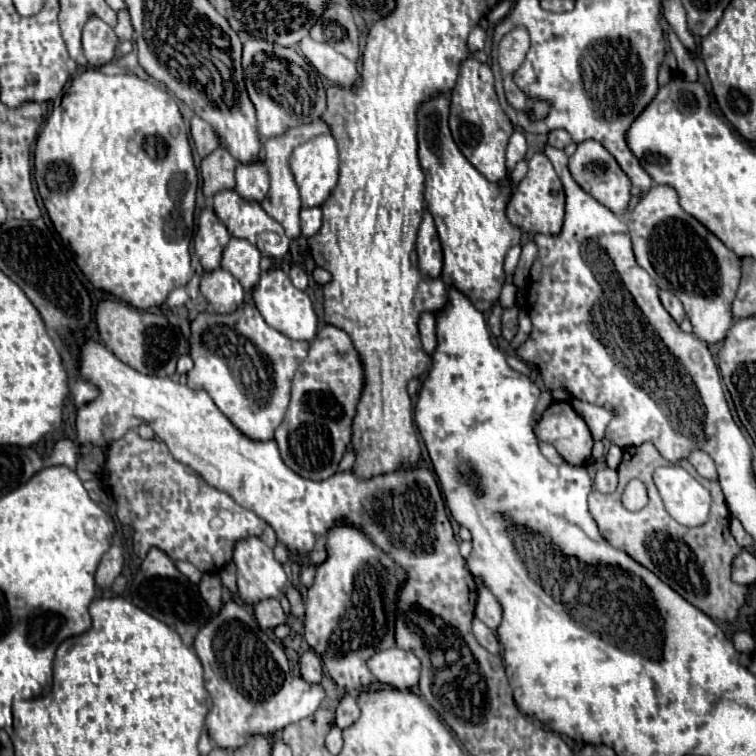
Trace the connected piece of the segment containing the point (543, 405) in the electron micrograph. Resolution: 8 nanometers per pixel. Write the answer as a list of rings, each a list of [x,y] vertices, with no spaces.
[[[545,389],[545,391],[541,391],[541,395],[539,395],[539,403],[537,403],[537,407],[535,407],[535,421],[539,421],[541,413],[543,413],[551,403],[553,403],[551,393],[549,393],[547,389]]]

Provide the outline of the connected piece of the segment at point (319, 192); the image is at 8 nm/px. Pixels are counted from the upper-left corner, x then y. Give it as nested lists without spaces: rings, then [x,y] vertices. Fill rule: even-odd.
[[[331,133],[317,135],[299,147],[293,149],[291,153],[291,171],[295,175],[295,183],[301,193],[301,203],[303,207],[319,207],[331,193],[333,185],[337,183],[337,143]]]

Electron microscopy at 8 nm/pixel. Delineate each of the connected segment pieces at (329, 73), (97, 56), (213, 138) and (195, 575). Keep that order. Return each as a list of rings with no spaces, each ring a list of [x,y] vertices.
[[[303,37],[299,41],[299,49],[309,59],[309,63],[329,81],[341,87],[351,87],[357,81],[355,63],[335,51],[329,43],[317,43],[311,37]]]
[[[91,17],[83,29],[83,53],[91,67],[101,67],[115,57],[117,49],[115,31],[101,19]]]
[[[197,115],[191,117],[191,137],[193,137],[195,149],[197,149],[197,153],[201,157],[209,155],[219,145],[219,137],[217,137],[215,129],[207,121],[197,117]]]
[[[175,561],[175,567],[191,581],[191,583],[199,583],[199,579],[201,579],[201,571],[195,567],[195,565],[191,565],[189,561]]]

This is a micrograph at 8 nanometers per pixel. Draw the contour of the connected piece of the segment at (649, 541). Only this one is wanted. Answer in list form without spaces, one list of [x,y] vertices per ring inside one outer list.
[[[643,443],[639,447],[629,447],[623,453],[623,461],[617,469],[619,473],[619,485],[621,489],[631,479],[641,479],[649,489],[649,503],[641,511],[627,511],[621,505],[621,497],[617,493],[609,495],[591,495],[589,511],[601,531],[601,535],[611,543],[613,547],[625,551],[629,557],[633,557],[637,563],[653,571],[661,581],[665,581],[673,591],[677,591],[683,599],[687,599],[691,605],[695,605],[699,611],[709,615],[713,621],[725,621],[735,623],[739,617],[739,609],[749,599],[749,589],[743,585],[733,583],[731,579],[731,565],[733,559],[741,553],[741,545],[735,541],[735,537],[729,531],[729,509],[725,503],[725,495],[721,491],[721,485],[717,481],[701,479],[701,483],[711,491],[713,503],[711,503],[711,515],[709,521],[701,527],[689,529],[677,521],[665,511],[661,505],[661,497],[657,493],[657,487],[651,479],[653,467],[669,465],[667,459],[659,455],[653,443]]]

